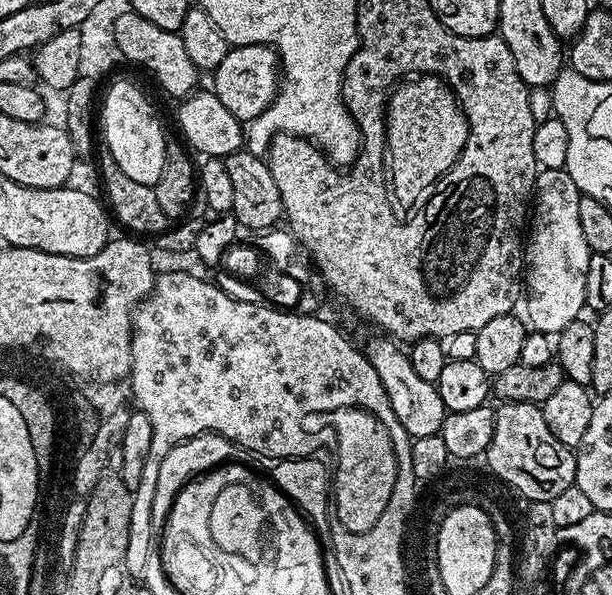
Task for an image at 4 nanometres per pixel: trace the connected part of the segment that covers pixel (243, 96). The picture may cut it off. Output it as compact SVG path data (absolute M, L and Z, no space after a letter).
M233 45L229 48L226 59L218 63L218 67L211 74L211 92L218 99L222 99L222 107L230 111L242 123L253 121L276 97L282 70L280 58L276 56L271 45Z

